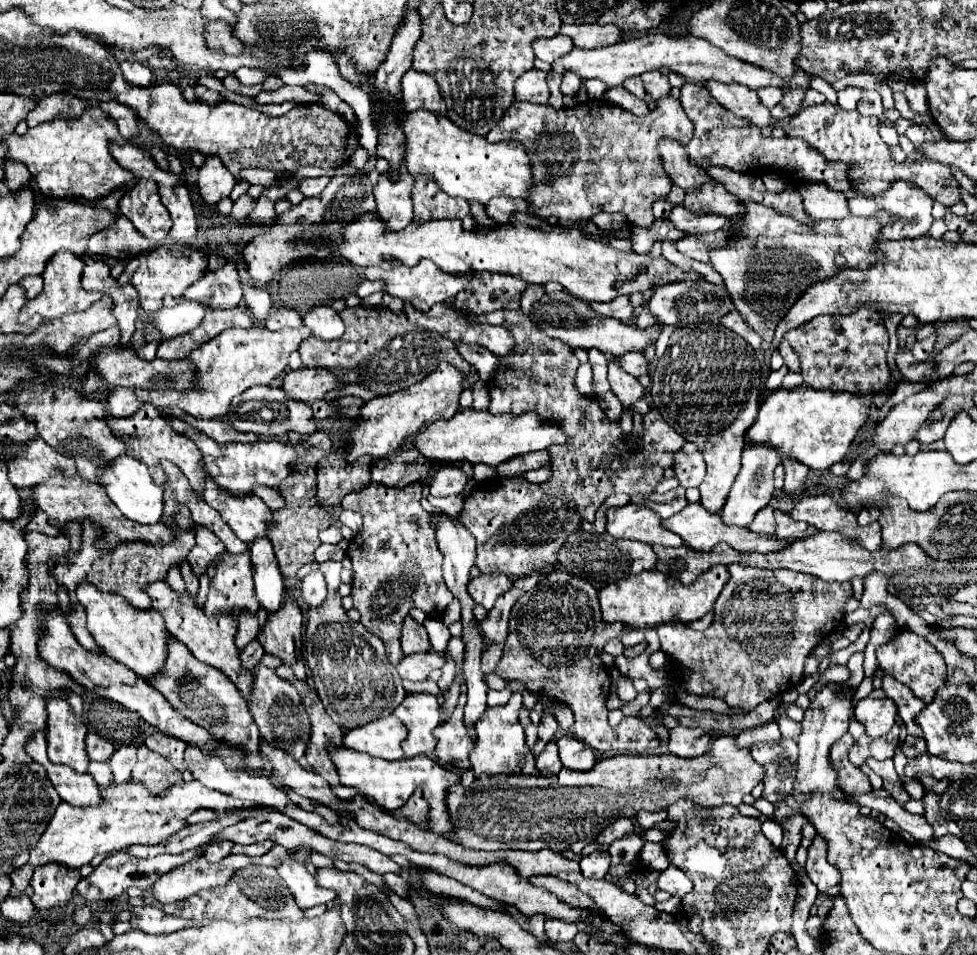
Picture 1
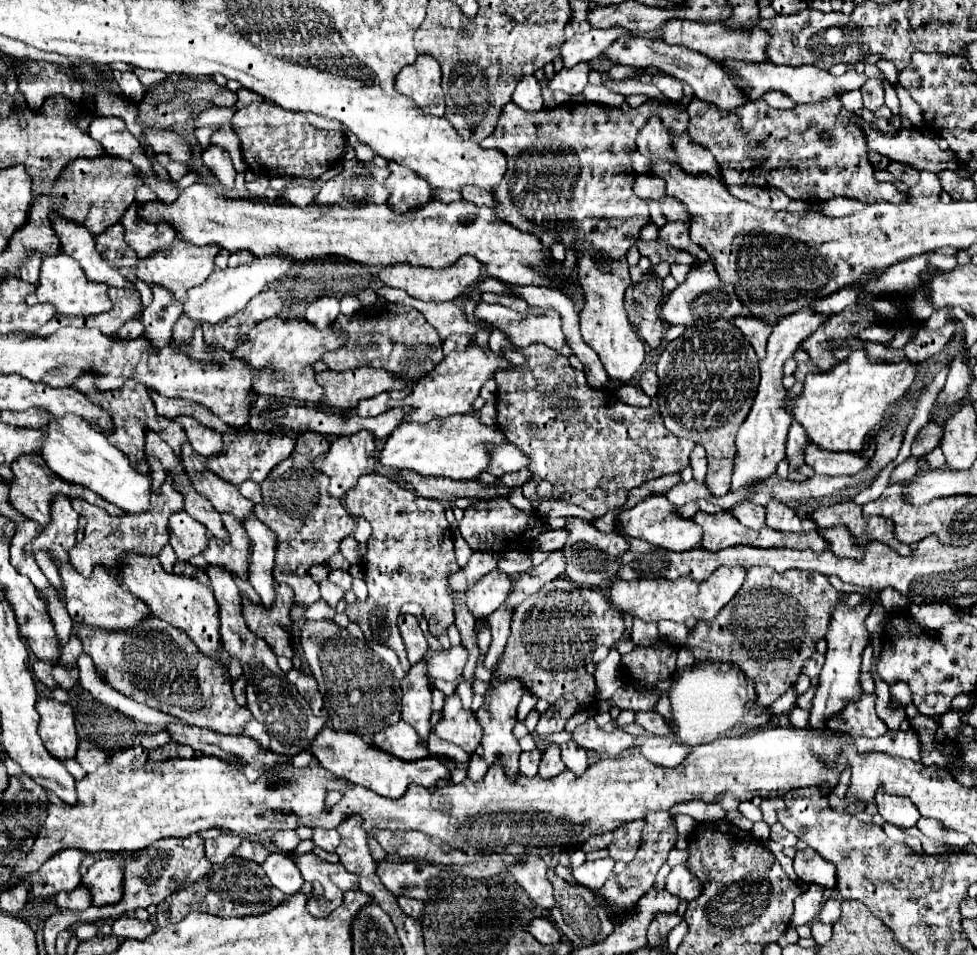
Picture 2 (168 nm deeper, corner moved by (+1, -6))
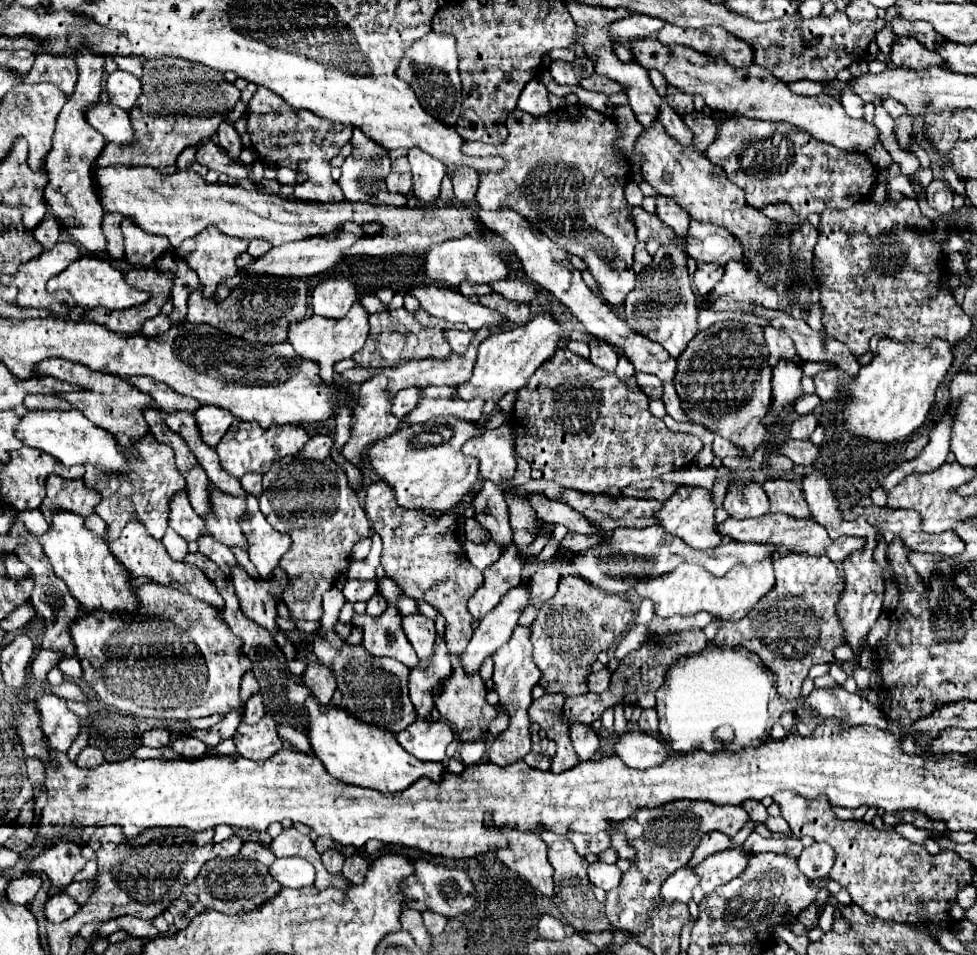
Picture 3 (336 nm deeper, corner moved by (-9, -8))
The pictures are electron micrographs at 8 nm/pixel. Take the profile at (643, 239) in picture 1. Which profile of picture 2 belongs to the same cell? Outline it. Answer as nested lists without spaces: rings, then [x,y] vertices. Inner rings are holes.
[[[674,221],[666,223],[659,229],[658,239],[666,240],[666,243],[676,249],[690,252],[700,262],[708,260],[706,250],[698,248],[698,245],[690,240],[689,227],[684,222]]]

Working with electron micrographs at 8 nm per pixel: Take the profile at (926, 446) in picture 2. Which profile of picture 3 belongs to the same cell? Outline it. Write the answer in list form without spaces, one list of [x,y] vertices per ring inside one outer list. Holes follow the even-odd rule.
[[[922,434],[922,436],[914,438],[914,440],[910,440],[910,442],[908,442],[908,448],[906,448],[906,458],[908,458],[908,460],[916,458],[916,456],[924,450],[926,444],[928,444],[928,434]]]

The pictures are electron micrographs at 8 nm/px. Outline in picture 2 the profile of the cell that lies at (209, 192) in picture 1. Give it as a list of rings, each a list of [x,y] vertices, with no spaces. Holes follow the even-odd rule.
[[[210,144],[204,152],[202,152],[202,160],[204,164],[210,168],[210,172],[220,180],[220,184],[224,188],[232,188],[234,186],[234,178],[236,178],[236,170],[232,166],[232,158],[226,150],[222,150],[220,146]]]

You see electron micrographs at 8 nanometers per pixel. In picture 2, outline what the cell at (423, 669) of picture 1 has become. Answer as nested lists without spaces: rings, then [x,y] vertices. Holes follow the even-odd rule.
[[[462,644],[452,646],[450,650],[442,650],[436,656],[432,656],[430,660],[426,660],[428,674],[432,680],[436,680],[436,678],[458,680],[462,676],[466,660],[468,660],[468,650]]]

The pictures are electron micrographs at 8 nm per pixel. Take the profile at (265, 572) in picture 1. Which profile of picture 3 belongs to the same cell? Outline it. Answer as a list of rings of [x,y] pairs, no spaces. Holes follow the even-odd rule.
[[[248,496],[248,512],[242,516],[240,526],[250,544],[250,560],[262,580],[270,580],[280,558],[290,550],[290,536],[274,530],[258,508],[258,498]]]

